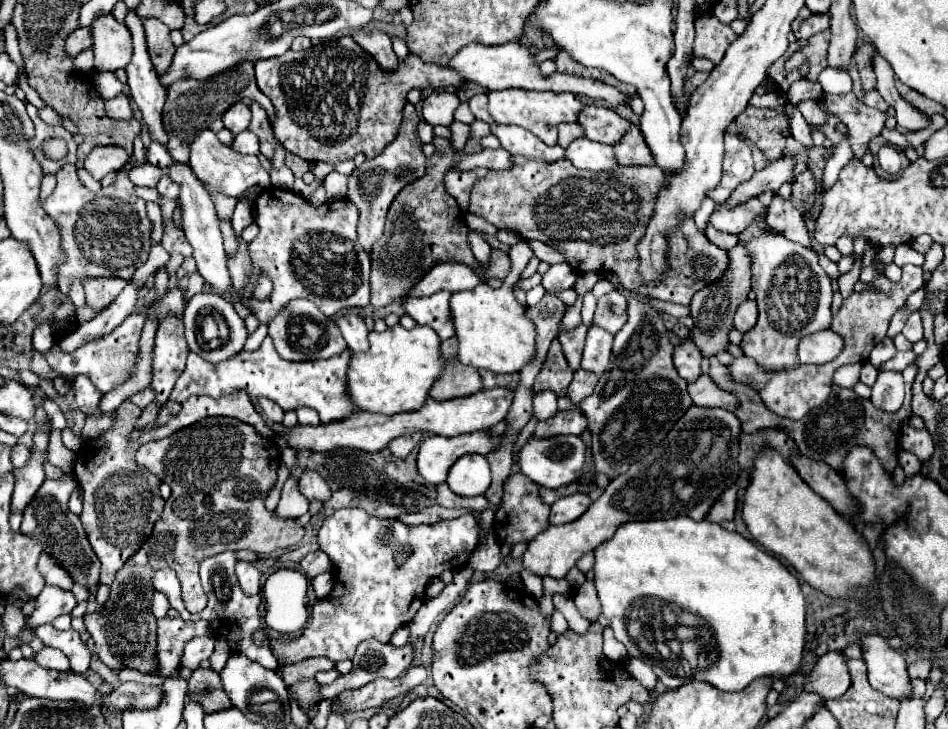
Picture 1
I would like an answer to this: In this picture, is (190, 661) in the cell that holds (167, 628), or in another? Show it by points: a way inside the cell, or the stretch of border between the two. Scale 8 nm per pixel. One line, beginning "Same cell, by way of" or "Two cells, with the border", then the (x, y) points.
Two cells, with the border (181, 665), (181, 655), (183, 654), (186, 644), (192, 638), (200, 637), (201, 635), (205, 636), (213, 634)

